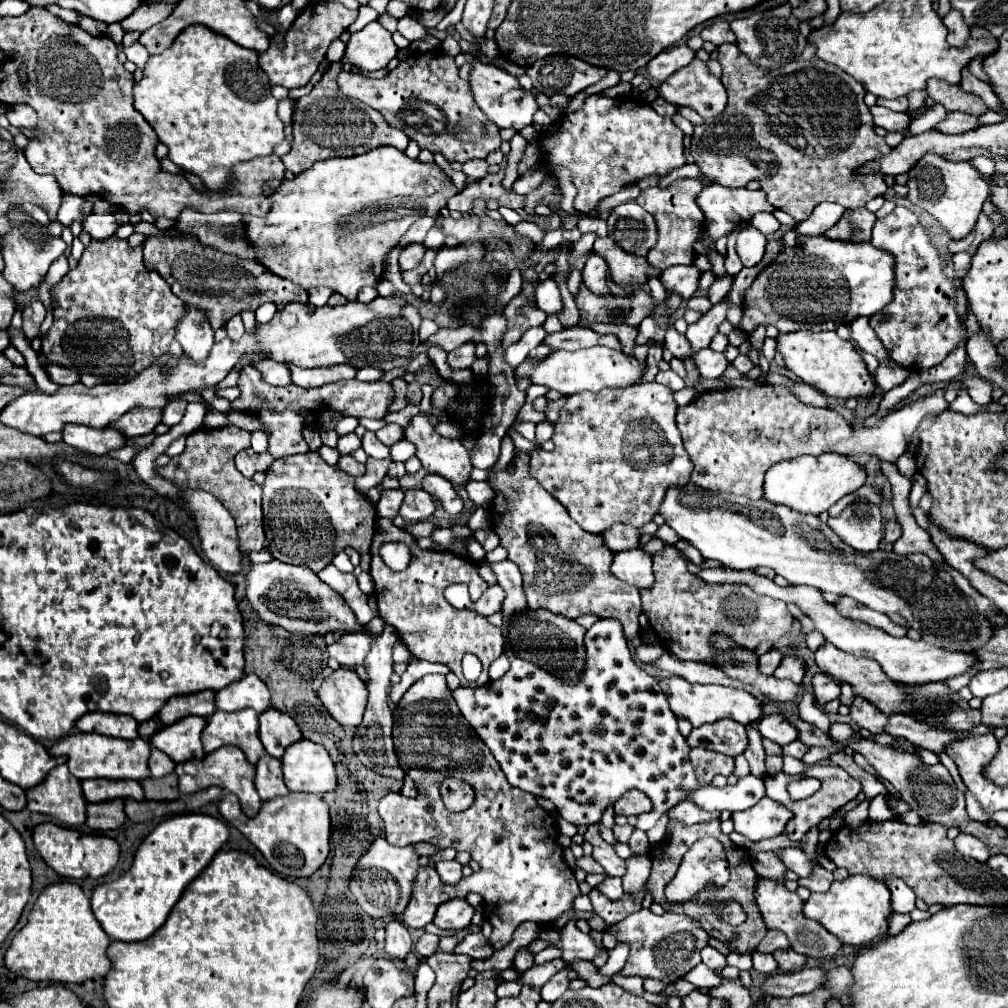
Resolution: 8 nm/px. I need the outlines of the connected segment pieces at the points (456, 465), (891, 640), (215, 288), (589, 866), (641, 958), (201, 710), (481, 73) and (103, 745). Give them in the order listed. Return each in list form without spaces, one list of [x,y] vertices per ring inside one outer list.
[[[419,413],[405,429],[405,439],[415,443],[417,459],[431,473],[437,473],[453,485],[465,485],[471,479],[469,451],[459,439],[445,439],[429,425],[427,415]]]
[[[717,567],[717,569],[701,569],[697,573],[699,579],[707,581],[707,583],[741,583],[751,587],[753,591],[757,591],[757,595],[769,595],[773,599],[781,599],[785,603],[795,603],[803,615],[807,615],[815,627],[823,633],[823,637],[833,643],[837,649],[845,651],[845,653],[853,653],[857,657],[871,657],[877,663],[881,663],[885,675],[893,681],[901,681],[901,683],[929,683],[929,681],[945,681],[957,675],[963,675],[967,671],[973,669],[973,663],[977,661],[975,655],[971,653],[957,653],[957,651],[947,651],[935,645],[929,645],[925,641],[911,641],[907,637],[891,637],[885,631],[871,627],[867,623],[861,621],[853,621],[853,619],[845,619],[843,615],[837,615],[835,607],[831,603],[827,603],[821,595],[819,589],[815,587],[779,587],[775,585],[775,581],[757,575],[755,571],[735,571],[735,569],[727,569],[727,567]]]
[[[183,235],[183,237],[147,237],[143,243],[145,253],[145,265],[159,271],[165,281],[171,285],[171,291],[195,307],[201,307],[209,315],[209,323],[213,329],[219,329],[227,323],[229,317],[241,313],[241,297],[251,295],[259,305],[265,301],[283,305],[289,301],[307,301],[307,291],[303,287],[297,287],[289,279],[283,279],[267,269],[263,269],[257,261],[241,261],[235,255],[225,255],[221,251],[215,251],[213,247],[205,247],[199,243],[195,235]]]
[[[583,855],[581,859],[577,859],[577,867],[585,869],[587,873],[605,873],[605,871],[603,871],[603,867],[601,867],[601,865],[597,865],[597,863],[595,863],[595,859],[593,859],[591,855],[589,855],[589,857],[587,857],[587,855]]]
[[[641,909],[633,915],[627,915],[621,923],[615,923],[607,929],[613,931],[617,943],[629,943],[629,957],[619,975],[637,975],[643,979],[651,977],[663,983],[675,983],[685,973],[689,973],[689,969],[699,965],[699,951],[707,945],[709,939],[709,933],[705,933],[695,919],[677,913],[653,915],[649,909]]]
[[[201,691],[201,693],[191,693],[191,695],[181,695],[181,697],[169,699],[157,715],[165,723],[175,723],[189,715],[209,717],[213,711],[215,711],[215,693]]]
[[[477,57],[473,59],[471,63],[471,75],[469,75],[469,85],[471,85],[471,93],[473,93],[473,99],[475,103],[479,105],[479,109],[489,117],[489,121],[493,121],[499,129],[503,127],[513,127],[517,131],[521,131],[523,127],[531,125],[533,123],[533,115],[535,111],[539,109],[537,107],[537,101],[533,97],[533,93],[525,91],[517,77],[509,75],[507,71],[499,69],[499,67],[493,67],[493,65],[487,65],[487,63],[481,63]]]
[[[73,733],[67,735],[65,739],[55,743],[55,751],[57,755],[67,755],[67,765],[69,771],[77,777],[77,779],[95,779],[95,777],[103,777],[103,779],[147,779],[149,773],[149,753],[151,753],[151,745],[137,737],[137,739],[113,739],[113,737],[103,737],[97,733]]]

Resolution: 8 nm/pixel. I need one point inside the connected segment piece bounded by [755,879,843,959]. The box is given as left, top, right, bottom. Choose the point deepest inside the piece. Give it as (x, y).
(783, 910)

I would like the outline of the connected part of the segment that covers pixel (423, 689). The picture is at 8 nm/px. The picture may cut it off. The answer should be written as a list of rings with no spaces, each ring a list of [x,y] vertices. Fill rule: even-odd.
[[[425,675],[413,687],[409,687],[409,691],[403,695],[401,703],[397,705],[395,729],[397,729],[397,737],[395,737],[397,749],[395,751],[397,751],[401,769],[407,775],[421,775],[421,779],[425,779],[425,781],[420,784],[419,791],[421,791],[415,799],[407,799],[401,793],[397,793],[397,815],[395,817],[387,817],[385,803],[379,803],[379,815],[385,821],[385,839],[397,847],[425,841],[425,843],[431,843],[439,849],[451,847],[457,852],[469,851],[471,857],[481,865],[479,873],[473,873],[471,877],[463,877],[457,885],[441,883],[434,867],[420,867],[417,871],[417,883],[413,887],[413,899],[409,901],[409,907],[403,911],[403,917],[401,917],[404,925],[414,929],[424,928],[433,922],[435,911],[443,901],[454,898],[465,899],[468,893],[473,892],[485,899],[485,903],[483,903],[485,915],[493,925],[493,933],[491,933],[489,941],[493,943],[495,949],[501,949],[505,943],[511,941],[511,935],[519,923],[535,921],[535,923],[549,925],[551,919],[561,915],[565,909],[571,909],[575,897],[579,897],[581,891],[579,891],[579,883],[573,875],[573,869],[563,859],[563,847],[557,843],[559,833],[557,833],[553,815],[549,811],[541,809],[531,793],[509,785],[499,763],[493,759],[491,751],[475,735],[475,731],[469,727],[469,723],[465,721],[465,717],[457,709],[443,675]],[[445,763],[451,763],[451,767],[455,767],[455,769],[451,769],[453,777],[465,779],[475,789],[475,795],[477,795],[475,803],[463,813],[449,811],[441,799],[439,783],[445,777]],[[421,793],[431,795],[431,797],[435,795],[436,799],[440,800],[429,801]]]

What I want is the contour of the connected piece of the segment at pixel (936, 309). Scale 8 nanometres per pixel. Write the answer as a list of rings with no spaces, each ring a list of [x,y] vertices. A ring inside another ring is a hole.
[[[895,207],[891,215],[885,219],[879,219],[873,227],[873,247],[885,249],[895,257],[895,275],[897,275],[897,287],[895,287],[895,299],[885,307],[881,313],[871,317],[871,327],[875,329],[877,337],[889,351],[889,357],[897,361],[899,365],[907,369],[929,369],[933,365],[939,365],[961,341],[961,337],[967,337],[967,327],[959,323],[955,313],[955,287],[953,281],[947,277],[945,267],[941,265],[937,249],[929,243],[929,237],[921,223],[917,221],[915,213],[911,213],[905,207]],[[889,313],[889,319],[883,319],[883,315]]]

